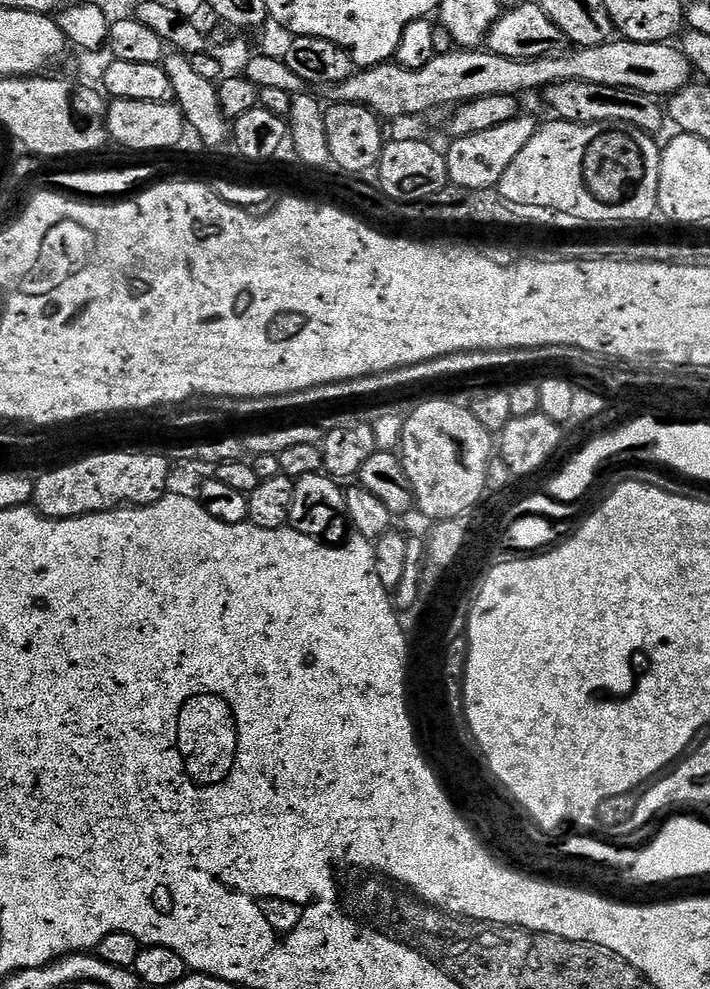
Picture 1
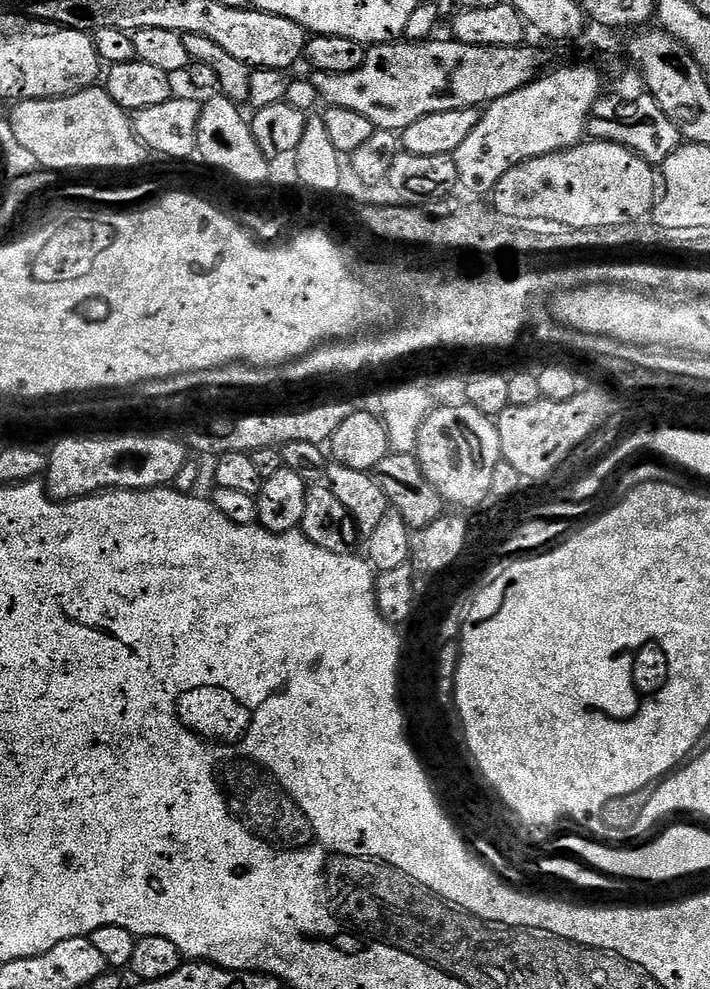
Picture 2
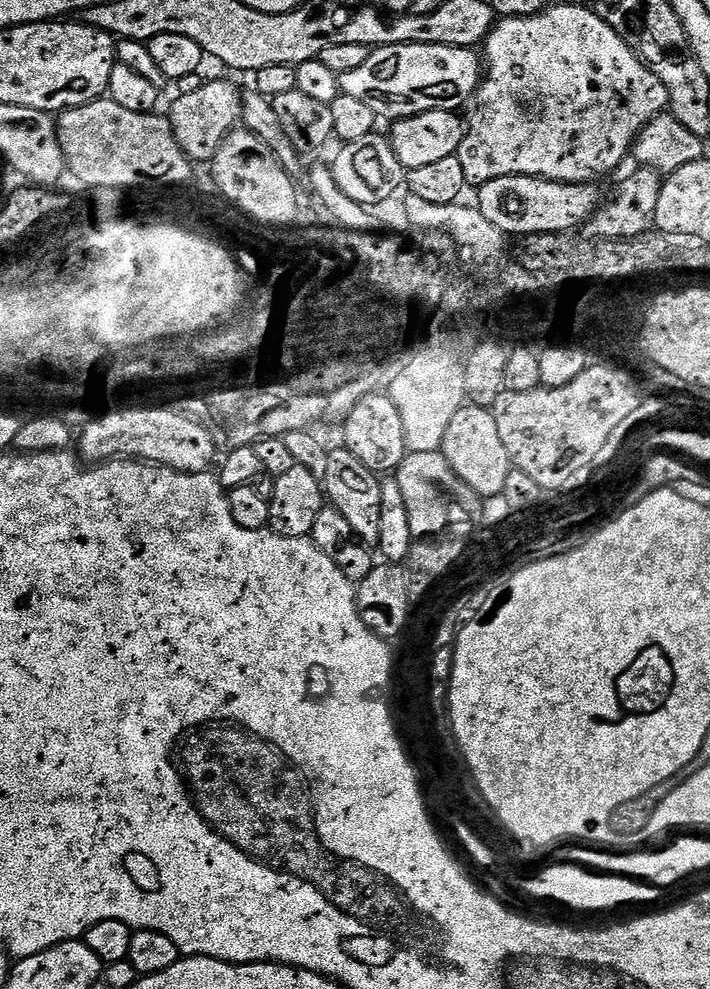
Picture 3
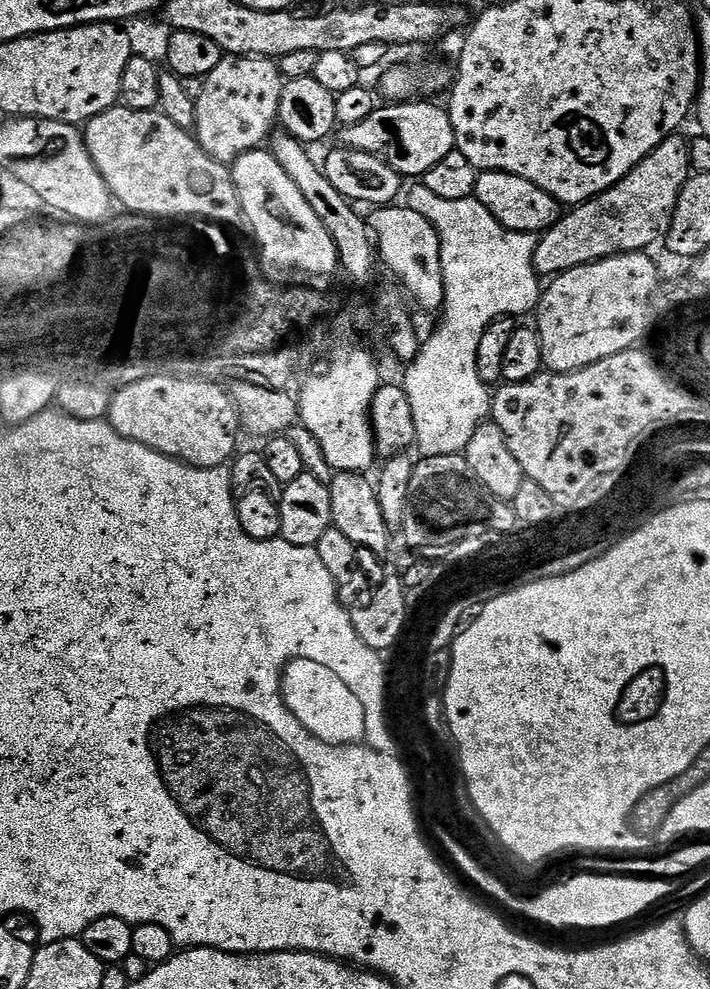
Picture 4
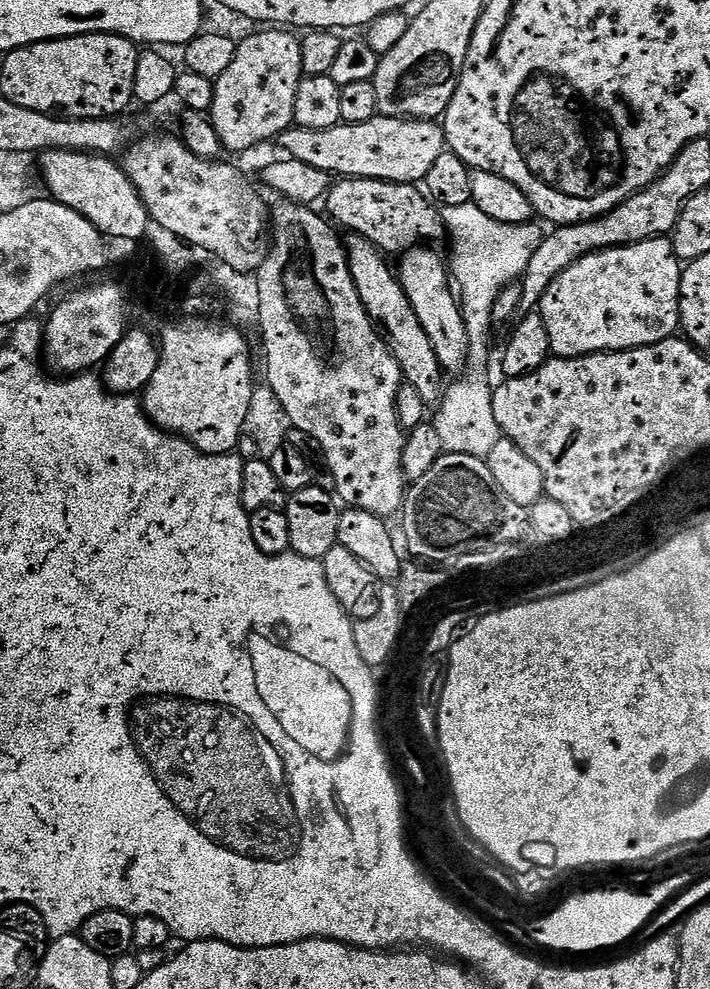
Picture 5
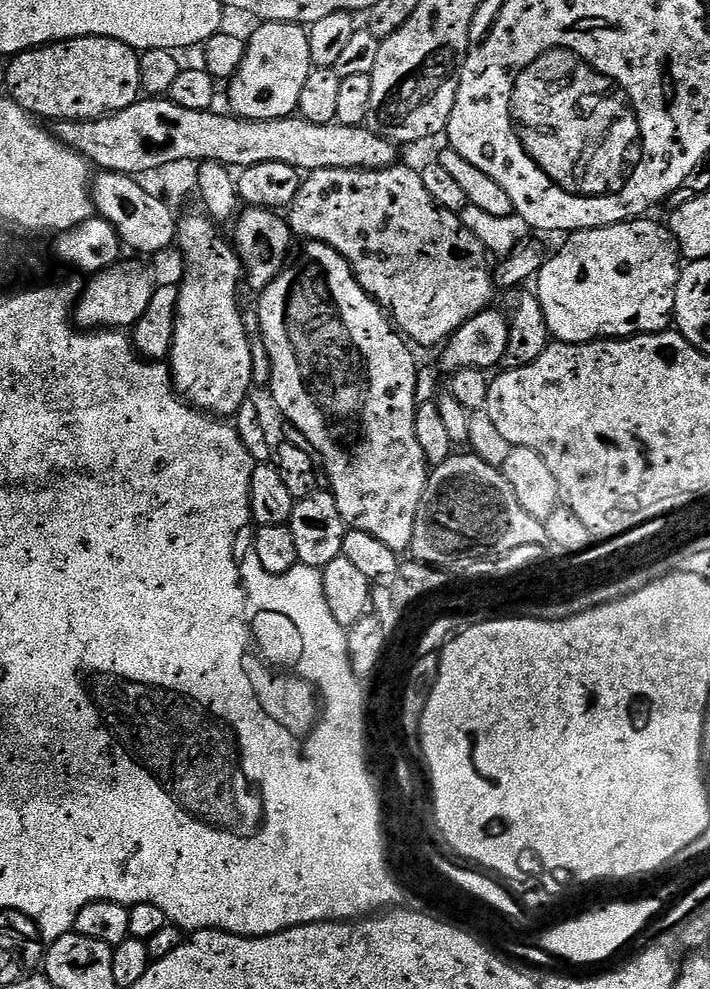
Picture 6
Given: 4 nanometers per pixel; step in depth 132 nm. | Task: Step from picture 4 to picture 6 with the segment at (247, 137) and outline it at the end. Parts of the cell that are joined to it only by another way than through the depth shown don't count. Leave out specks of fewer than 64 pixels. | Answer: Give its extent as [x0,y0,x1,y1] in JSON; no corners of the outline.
[226,20,313,120]

